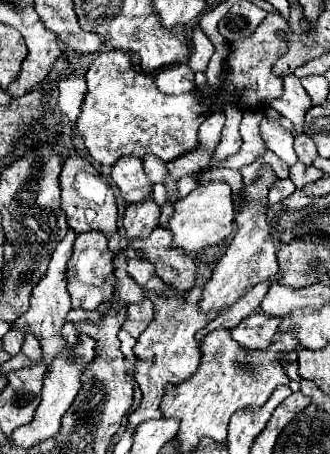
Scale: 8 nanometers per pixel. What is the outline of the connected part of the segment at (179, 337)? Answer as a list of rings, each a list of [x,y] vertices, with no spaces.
[[[145,291],[145,295],[155,303],[157,315],[151,321],[151,325],[141,333],[141,337],[137,339],[137,345],[133,347],[133,353],[137,359],[133,375],[141,387],[143,397],[141,397],[139,407],[129,415],[127,431],[135,429],[137,425],[141,425],[147,419],[161,419],[163,417],[161,415],[161,399],[165,395],[167,385],[183,383],[185,379],[189,379],[197,371],[201,351],[197,349],[195,333],[199,329],[203,329],[209,321],[213,321],[219,313],[219,311],[201,313],[199,303],[187,303],[181,293],[163,295],[161,291]]]

